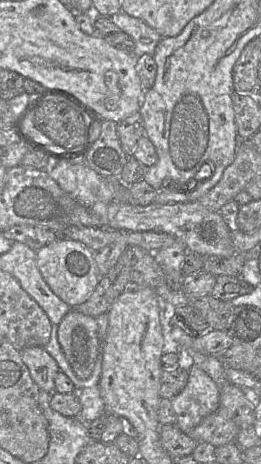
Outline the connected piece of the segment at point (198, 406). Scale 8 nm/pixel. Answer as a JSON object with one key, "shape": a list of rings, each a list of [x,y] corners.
{"shape":[[[183,359],[189,379],[183,391],[170,399],[176,414],[175,425],[186,434],[217,410],[220,388],[201,368]]]}

